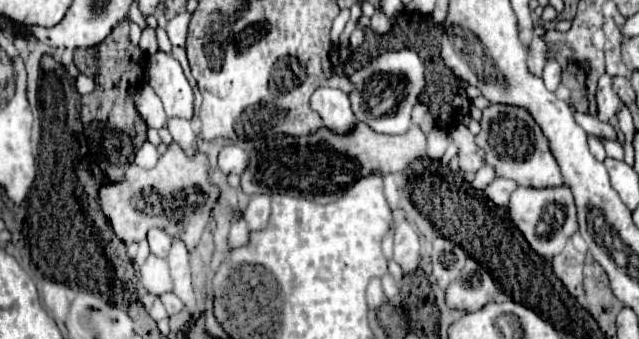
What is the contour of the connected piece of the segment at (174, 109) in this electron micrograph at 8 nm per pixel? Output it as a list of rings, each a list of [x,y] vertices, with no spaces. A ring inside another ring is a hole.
[[[164,52],[148,56],[144,80],[154,88],[168,116],[192,118],[194,94],[178,60]]]

